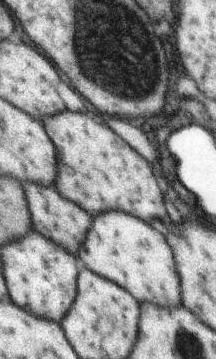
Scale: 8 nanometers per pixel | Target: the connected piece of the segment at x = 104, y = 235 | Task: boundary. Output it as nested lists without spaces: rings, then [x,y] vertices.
[[[108,210],[92,220],[91,230],[87,230],[85,242],[79,248],[78,260],[82,266],[122,286],[138,303],[149,302],[161,308],[182,305],[174,254],[161,232],[123,210]]]

